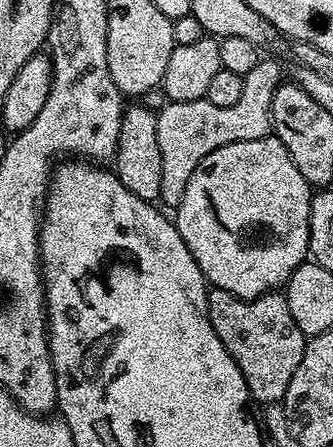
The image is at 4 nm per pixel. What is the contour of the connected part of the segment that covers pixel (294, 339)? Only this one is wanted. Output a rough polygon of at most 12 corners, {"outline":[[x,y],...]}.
{"outline":[[211,289],[208,316],[255,403],[278,404],[304,356],[285,293]]}

